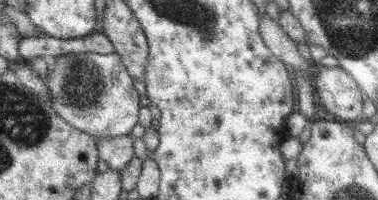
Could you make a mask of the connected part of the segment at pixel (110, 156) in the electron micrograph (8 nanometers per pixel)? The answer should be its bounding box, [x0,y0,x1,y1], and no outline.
[100,135,135,171]

